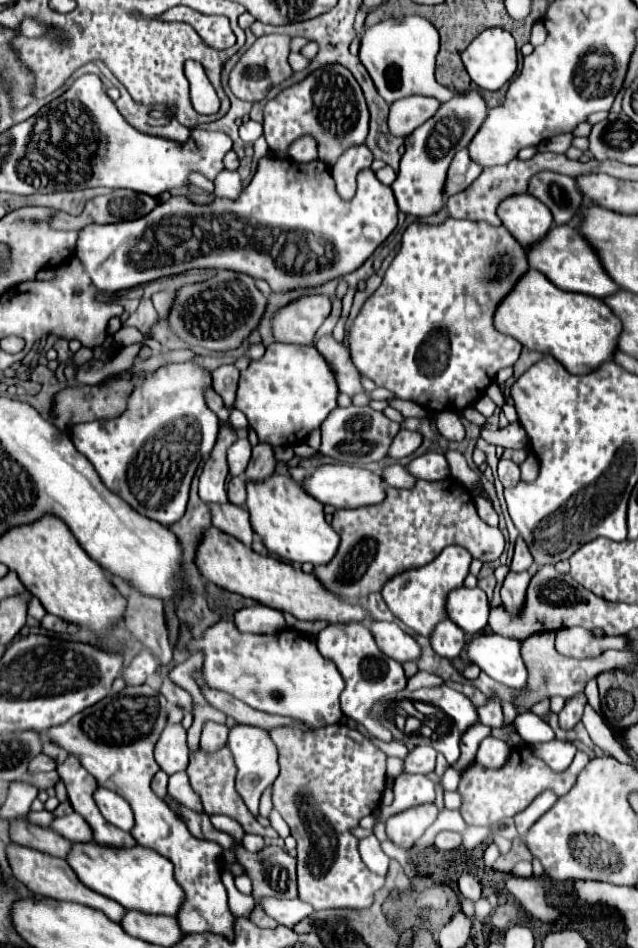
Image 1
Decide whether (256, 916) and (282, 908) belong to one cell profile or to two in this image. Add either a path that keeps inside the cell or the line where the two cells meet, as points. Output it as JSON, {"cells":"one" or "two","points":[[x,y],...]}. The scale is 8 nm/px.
{"cells":"two","points":[[257,907],[260,907],[269,917],[275,919],[275,921],[277,921],[278,924]]}

